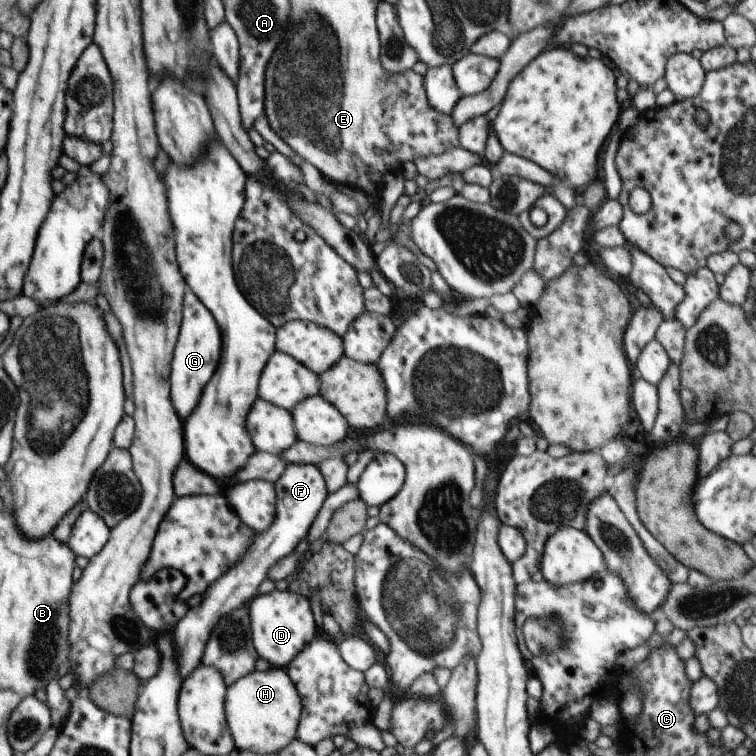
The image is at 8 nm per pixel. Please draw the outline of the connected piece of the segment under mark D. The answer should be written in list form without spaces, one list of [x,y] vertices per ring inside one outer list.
[[[274,589],[268,594],[256,595],[246,607],[249,610],[253,645],[259,658],[267,660],[272,667],[285,669],[318,634],[311,602],[301,594]]]

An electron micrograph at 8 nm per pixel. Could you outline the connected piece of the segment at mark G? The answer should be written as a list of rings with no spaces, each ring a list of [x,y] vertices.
[[[186,290],[184,296],[184,318],[182,318],[182,328],[176,343],[176,350],[173,352],[171,362],[171,401],[177,415],[184,422],[198,406],[200,394],[208,381],[217,371],[217,366],[221,357],[222,336],[220,328],[210,314],[210,310],[192,294],[192,290]]]

